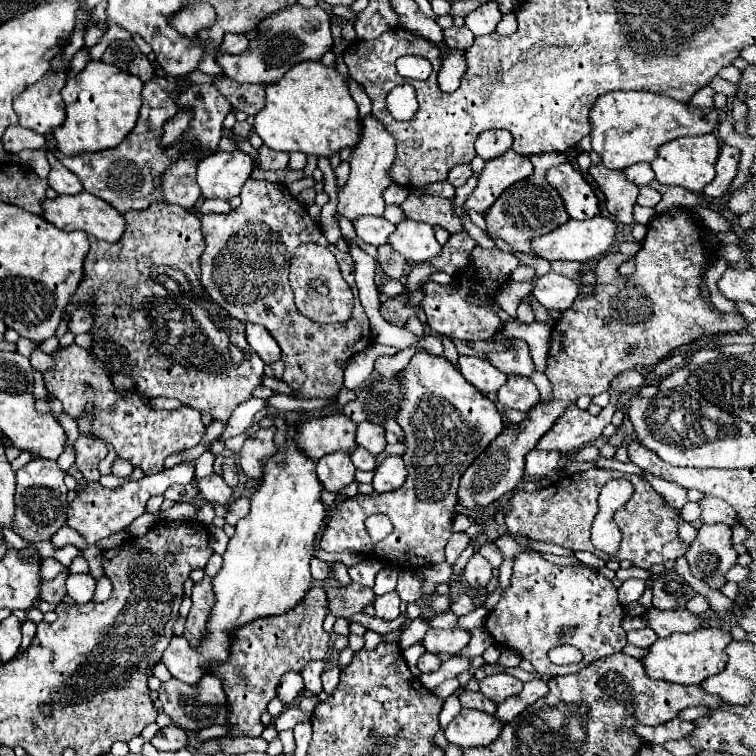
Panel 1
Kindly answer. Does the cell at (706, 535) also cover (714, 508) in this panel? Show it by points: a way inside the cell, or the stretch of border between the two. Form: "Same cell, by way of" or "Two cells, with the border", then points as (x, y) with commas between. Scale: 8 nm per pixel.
Two cells, with the border (702, 522), (708, 524), (726, 523), (727, 525), (731, 526)

